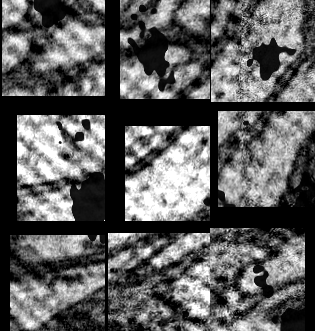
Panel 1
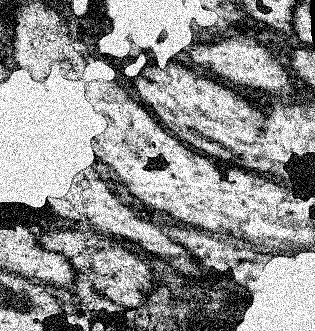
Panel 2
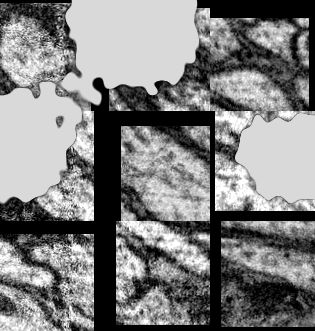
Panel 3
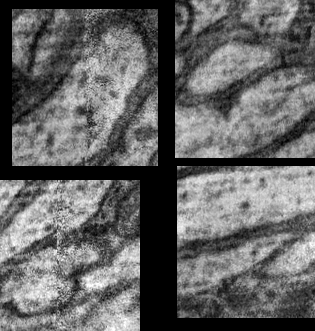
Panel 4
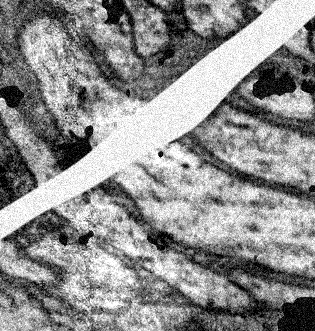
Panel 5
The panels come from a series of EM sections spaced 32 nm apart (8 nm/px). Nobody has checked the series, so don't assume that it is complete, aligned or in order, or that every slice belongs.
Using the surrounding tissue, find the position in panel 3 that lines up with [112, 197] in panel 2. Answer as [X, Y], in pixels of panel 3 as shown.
[127, 210]

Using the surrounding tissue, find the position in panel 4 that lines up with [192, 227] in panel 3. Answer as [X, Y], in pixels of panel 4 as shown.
[307, 220]

